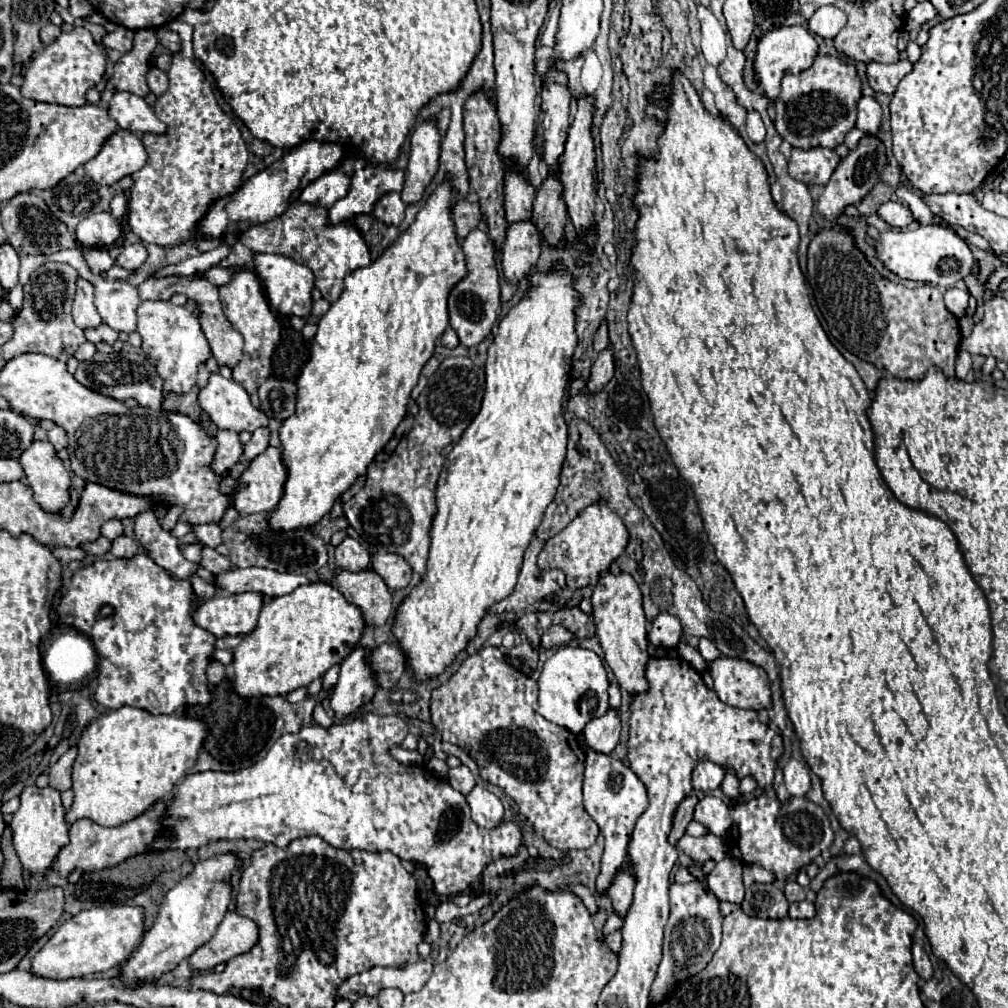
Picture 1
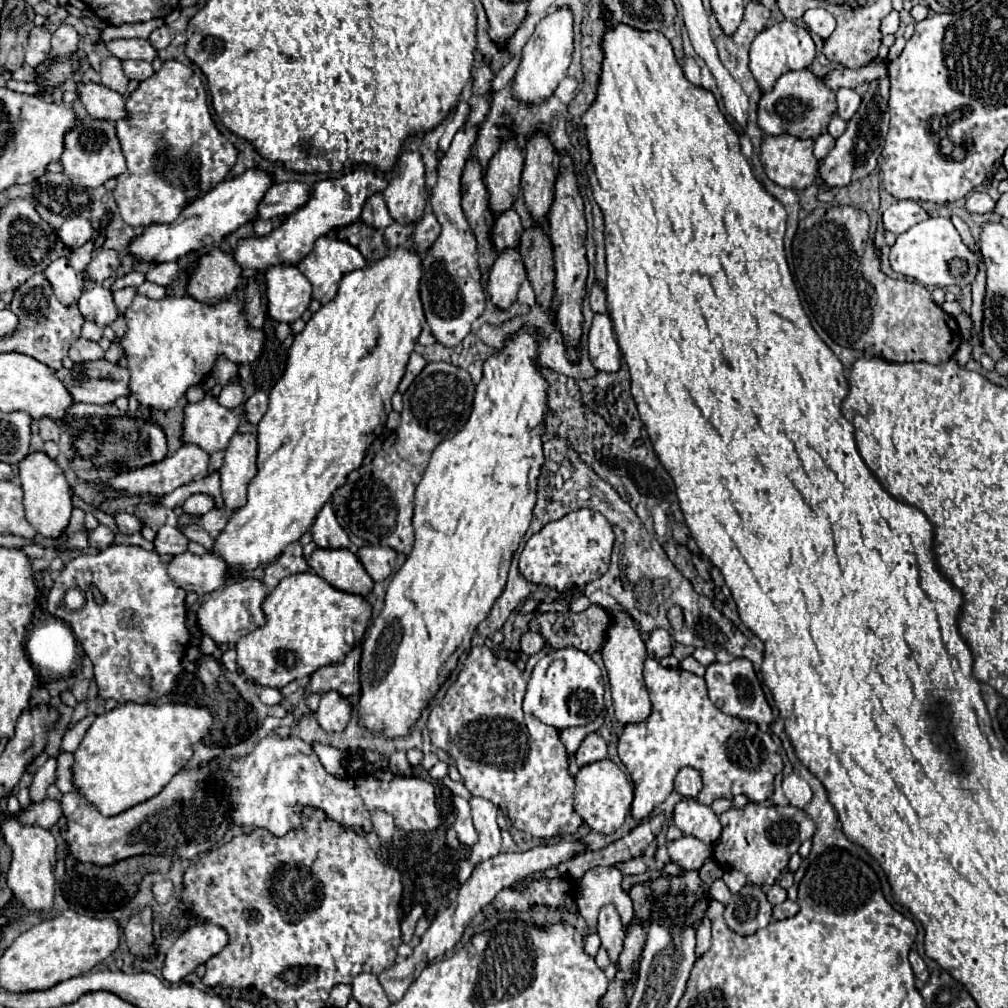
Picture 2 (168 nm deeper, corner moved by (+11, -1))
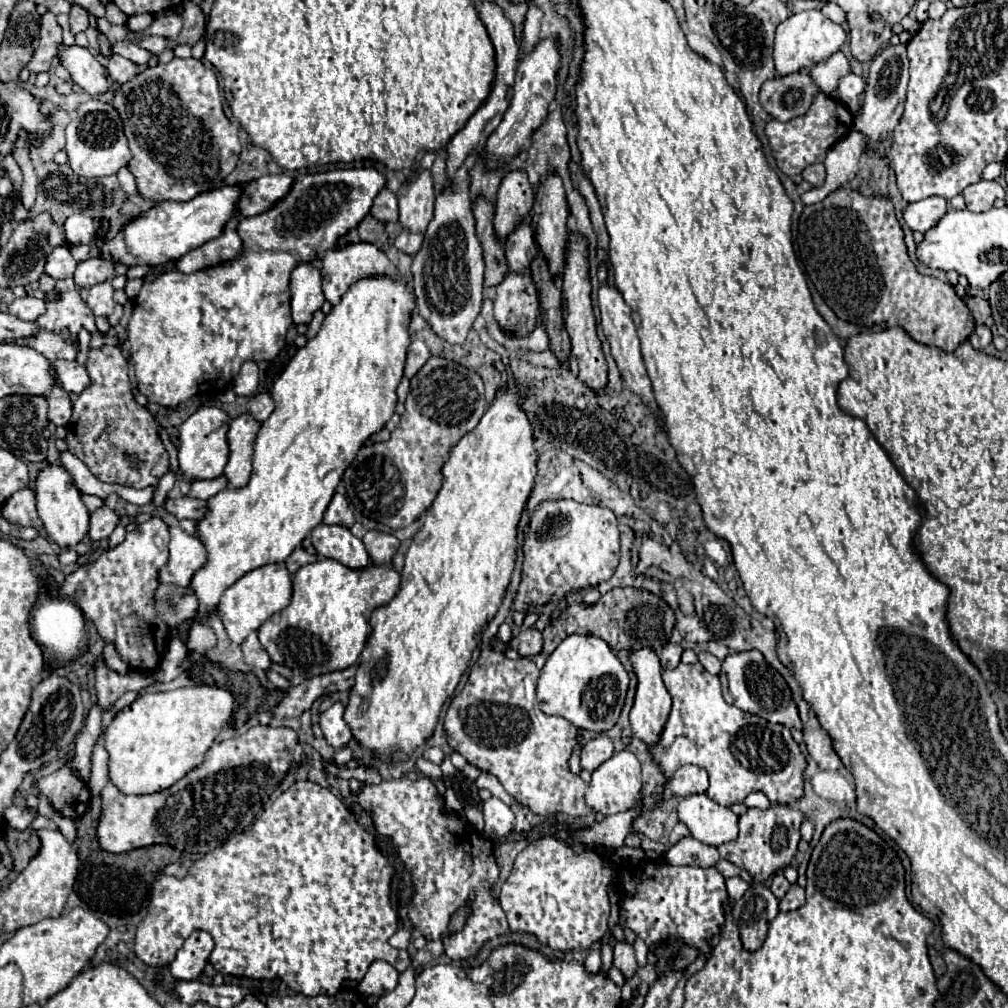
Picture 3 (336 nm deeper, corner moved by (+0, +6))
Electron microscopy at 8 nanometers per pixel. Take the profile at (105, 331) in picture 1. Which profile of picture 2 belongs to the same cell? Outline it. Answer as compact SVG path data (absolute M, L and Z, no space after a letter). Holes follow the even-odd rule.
M84 321L82 325L82 337L90 341L100 341L102 339L102 329L94 321Z

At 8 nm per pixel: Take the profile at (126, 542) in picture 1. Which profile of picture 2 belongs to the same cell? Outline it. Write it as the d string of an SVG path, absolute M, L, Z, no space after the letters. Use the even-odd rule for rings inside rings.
M100 525L98 529L90 531L90 547L94 547L96 551L102 551L102 549L108 549L110 545L114 545L114 533L108 527Z

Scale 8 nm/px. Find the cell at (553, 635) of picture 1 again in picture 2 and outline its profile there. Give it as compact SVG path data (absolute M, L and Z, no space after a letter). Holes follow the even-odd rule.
M528 631L528 633L524 633L522 639L520 639L520 649L522 649L522 653L526 653L526 655L538 653L544 645L546 645L546 641L544 641L544 637L542 637L540 633Z

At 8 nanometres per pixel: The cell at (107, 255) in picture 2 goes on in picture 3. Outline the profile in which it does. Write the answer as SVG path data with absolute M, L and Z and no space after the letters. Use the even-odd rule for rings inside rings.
M89 258L77 264L77 270L73 274L73 280L79 288L91 288L93 284L105 282L109 278L113 278L113 262L107 262L103 258Z

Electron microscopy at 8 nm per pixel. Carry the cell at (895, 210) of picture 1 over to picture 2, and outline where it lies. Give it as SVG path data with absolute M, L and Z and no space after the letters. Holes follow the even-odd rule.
M896 201L882 215L884 229L888 229L896 235L908 231L910 227L914 227L916 223L920 223L924 219L928 219L928 215L918 201Z

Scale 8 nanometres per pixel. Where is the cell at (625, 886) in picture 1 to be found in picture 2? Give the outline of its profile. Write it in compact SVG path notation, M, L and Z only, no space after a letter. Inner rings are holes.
M610 903L600 909L598 915L598 935L602 939L602 947L606 947L612 963L616 965L616 957L620 955L620 945L624 939L624 929L622 921L618 915L618 909Z

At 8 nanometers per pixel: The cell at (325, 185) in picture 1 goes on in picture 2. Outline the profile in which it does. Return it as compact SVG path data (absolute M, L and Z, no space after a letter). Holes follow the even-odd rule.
M300 181L274 183L258 205L258 217L268 219L278 215L290 215L308 203L308 199L312 197L312 191L314 191L312 185L300 183Z

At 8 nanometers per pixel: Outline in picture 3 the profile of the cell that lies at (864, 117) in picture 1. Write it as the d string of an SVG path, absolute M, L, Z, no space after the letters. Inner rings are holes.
M849 72L839 80L839 94L841 94L841 102L853 112L861 100L861 94L865 90L865 82L861 80L861 76Z

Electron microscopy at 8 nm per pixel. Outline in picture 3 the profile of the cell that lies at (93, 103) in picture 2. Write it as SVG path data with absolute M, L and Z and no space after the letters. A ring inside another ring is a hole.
M61 44L57 58L65 66L65 70L71 74L71 80L91 96L99 96L109 88L105 78L105 68L97 62L97 58L87 48L77 44L73 46Z

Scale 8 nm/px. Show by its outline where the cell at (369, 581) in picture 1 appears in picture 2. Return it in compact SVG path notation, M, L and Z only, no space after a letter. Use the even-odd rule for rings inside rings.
M316 549L310 557L310 567L334 589L352 595L370 595L374 581L360 565L358 557L348 549Z

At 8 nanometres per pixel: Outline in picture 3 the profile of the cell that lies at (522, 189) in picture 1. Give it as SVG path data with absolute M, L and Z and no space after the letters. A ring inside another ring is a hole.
M527 222L517 226L515 232L505 240L505 254L511 272L523 272L529 268L531 260L537 256L537 244L533 238L533 230Z

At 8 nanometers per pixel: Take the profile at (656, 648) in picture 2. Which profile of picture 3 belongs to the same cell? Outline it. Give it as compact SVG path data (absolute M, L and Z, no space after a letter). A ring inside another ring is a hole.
M667 644L667 646L663 646L663 650L661 650L661 666L665 670L677 668L679 662L681 662L681 652L683 652L683 648L679 644Z

